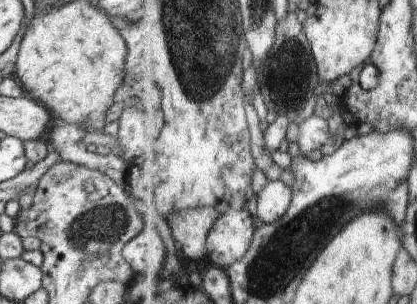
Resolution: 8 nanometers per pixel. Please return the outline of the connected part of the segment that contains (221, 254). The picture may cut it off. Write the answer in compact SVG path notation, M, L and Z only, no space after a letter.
M248 208L226 212L210 233L210 257L218 266L229 268L242 261L257 237L256 217Z

